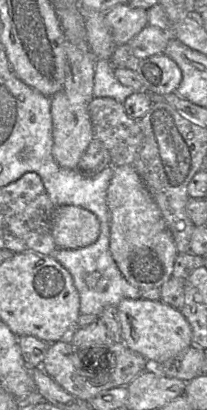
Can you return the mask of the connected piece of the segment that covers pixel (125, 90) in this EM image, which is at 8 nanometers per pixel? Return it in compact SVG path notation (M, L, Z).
M96 60L93 96L110 97L124 103L135 90L121 84L114 74L114 69L115 66L110 60Z

